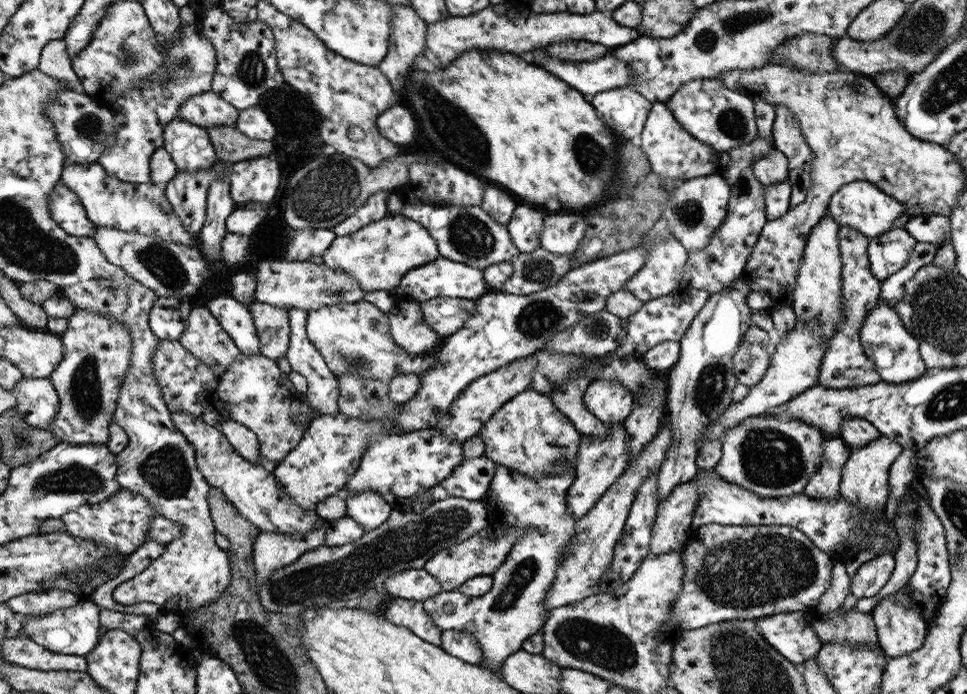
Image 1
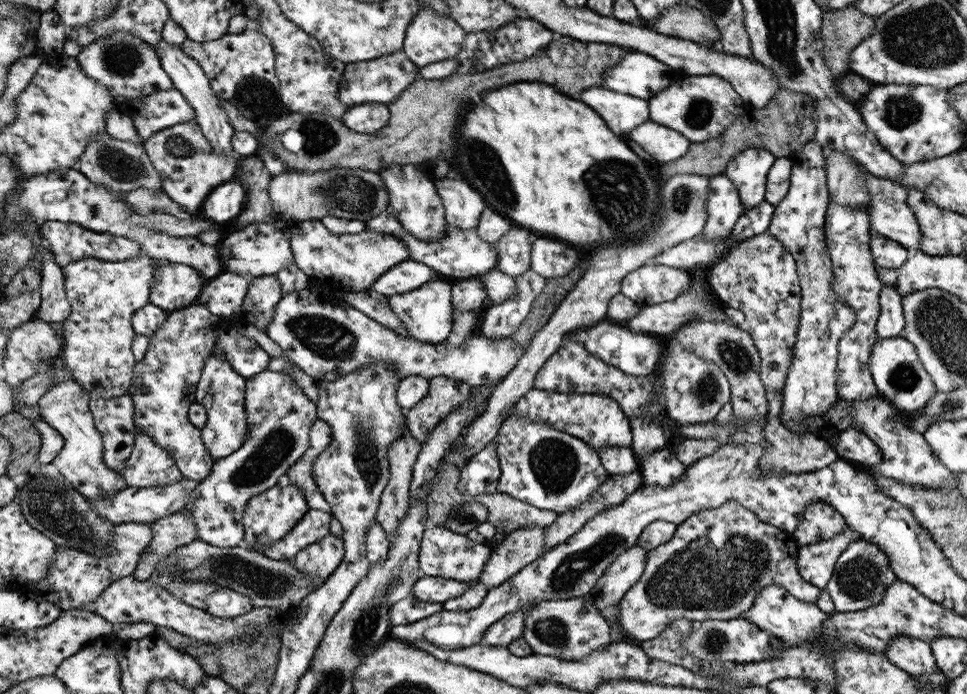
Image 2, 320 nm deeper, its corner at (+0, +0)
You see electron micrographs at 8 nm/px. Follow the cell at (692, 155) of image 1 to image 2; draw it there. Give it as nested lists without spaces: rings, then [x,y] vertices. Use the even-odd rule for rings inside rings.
[[[651,120],[631,130],[630,138],[658,162],[666,163],[682,158],[691,145],[691,142],[679,132]]]

